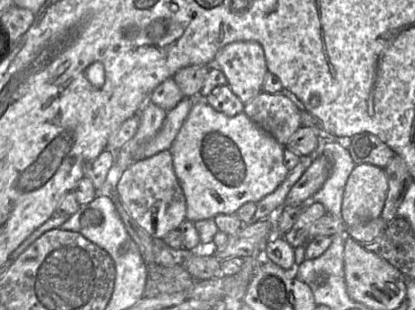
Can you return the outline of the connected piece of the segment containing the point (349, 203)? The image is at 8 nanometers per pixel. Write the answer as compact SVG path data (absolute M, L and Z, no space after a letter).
M369 163L357 164L347 180L343 195L342 218L346 226L364 224L380 217L388 188L383 168Z

